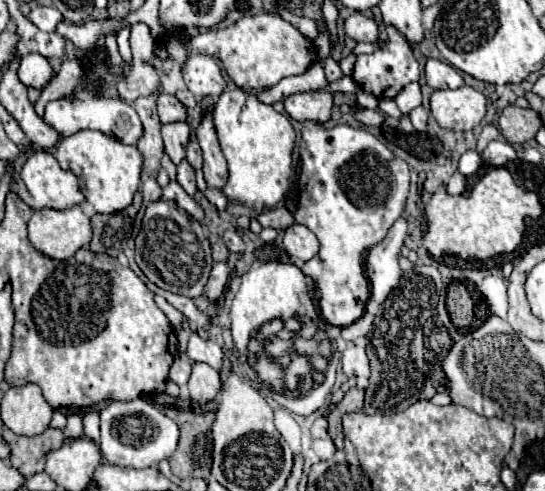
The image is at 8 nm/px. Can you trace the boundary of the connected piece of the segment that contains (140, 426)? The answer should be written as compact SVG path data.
M138 398L132 402L110 402L100 412L100 450L102 456L122 468L150 468L160 460L170 458L178 444L178 426L164 416L150 400Z

